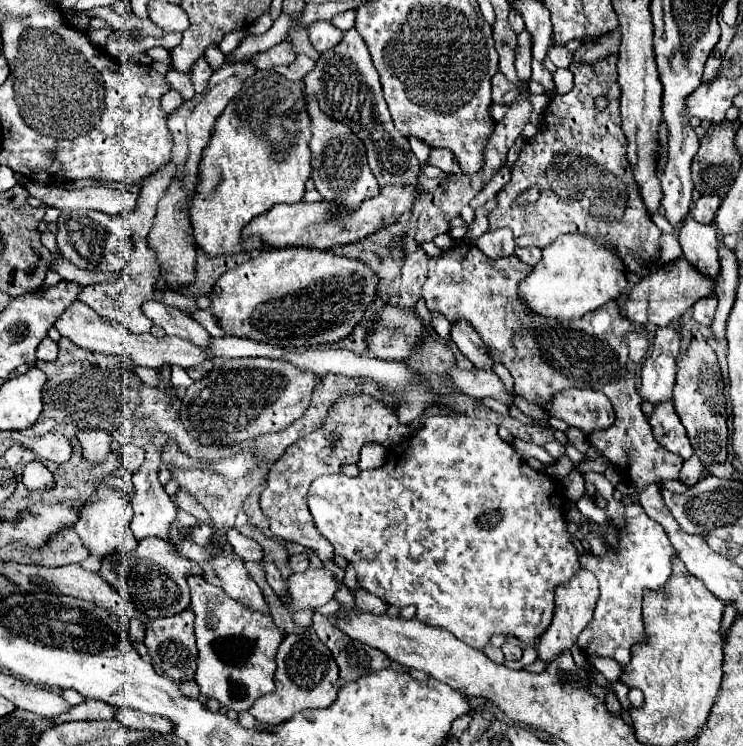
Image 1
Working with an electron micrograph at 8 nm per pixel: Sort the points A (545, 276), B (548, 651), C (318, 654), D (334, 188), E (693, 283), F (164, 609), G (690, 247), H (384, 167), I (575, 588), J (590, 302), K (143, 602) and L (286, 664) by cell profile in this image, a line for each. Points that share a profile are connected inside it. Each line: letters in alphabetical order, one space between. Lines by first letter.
A J
B I
C L
D
E
F K
G
H

